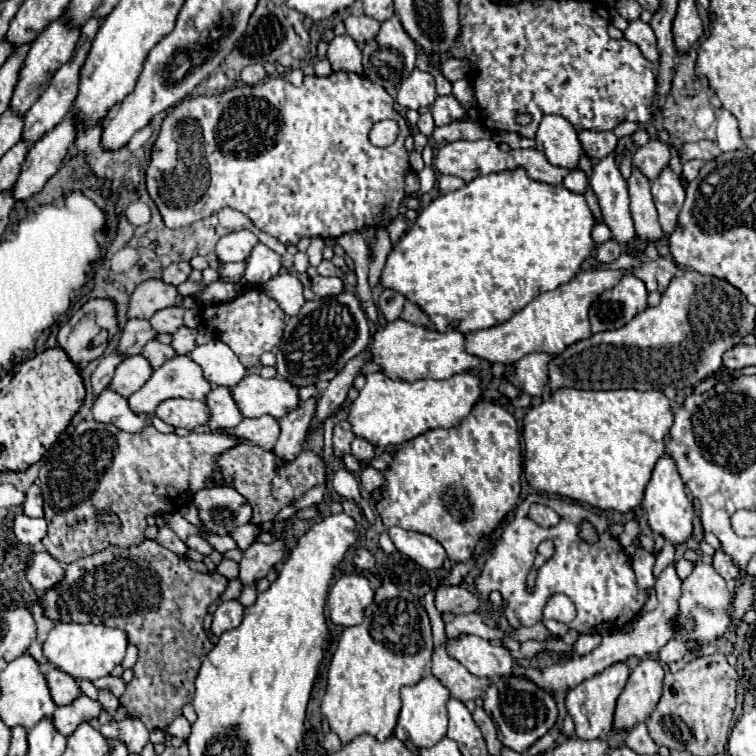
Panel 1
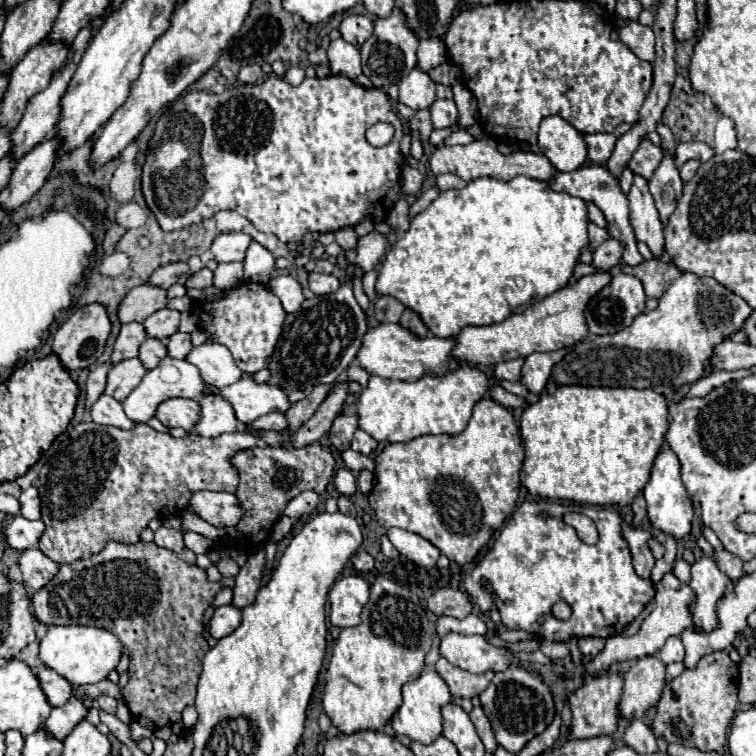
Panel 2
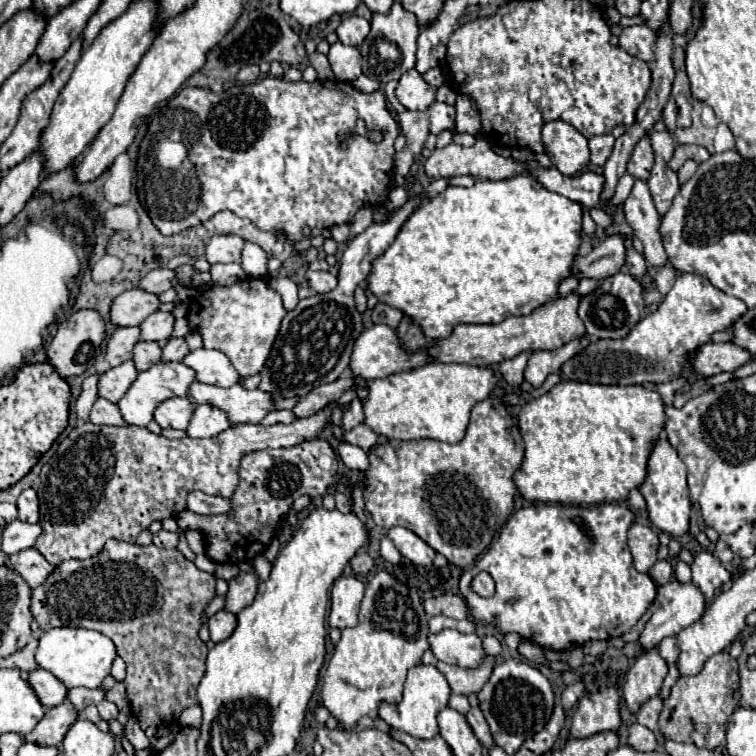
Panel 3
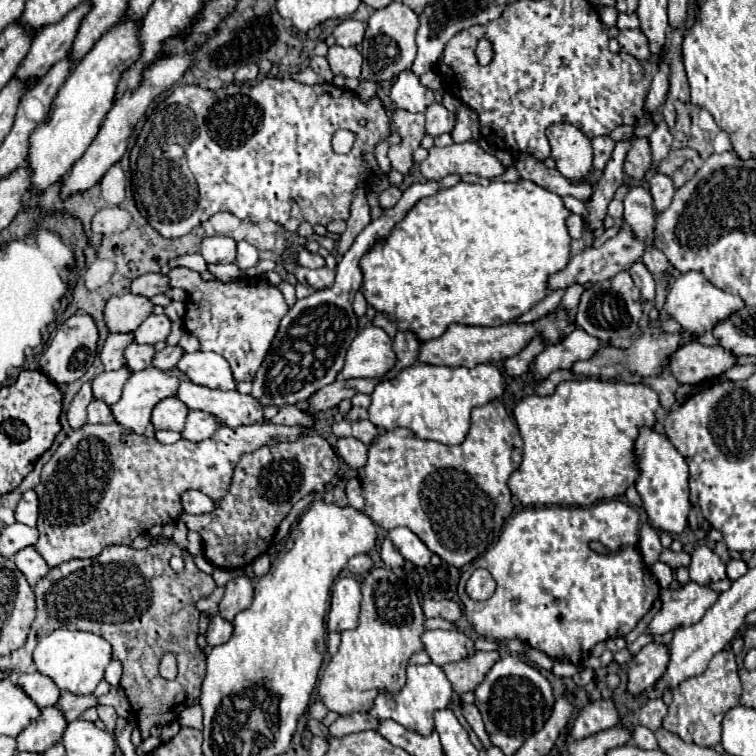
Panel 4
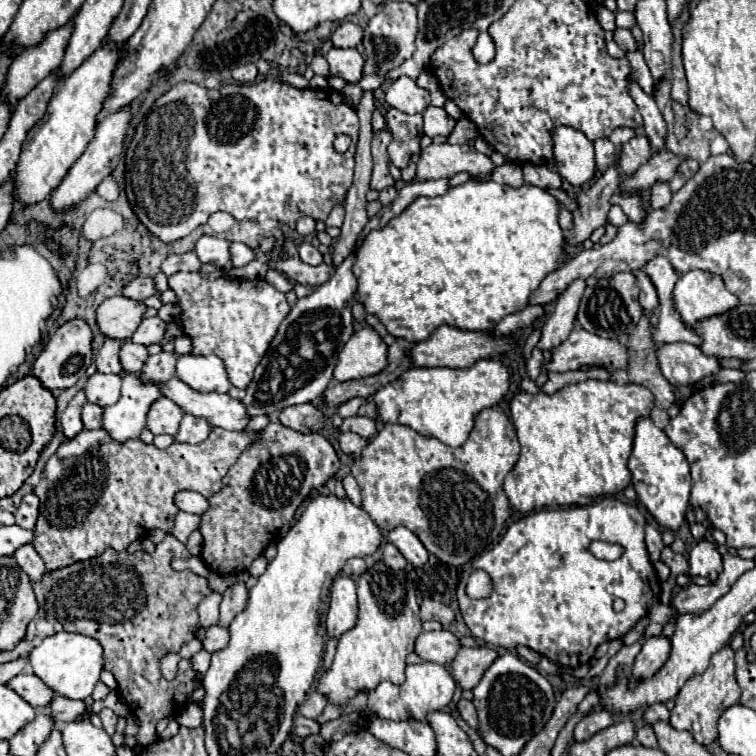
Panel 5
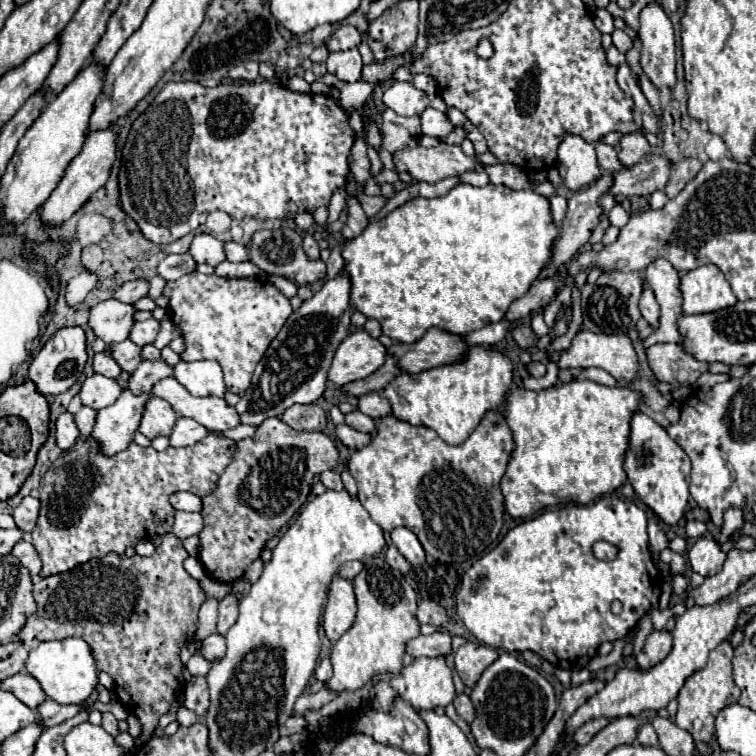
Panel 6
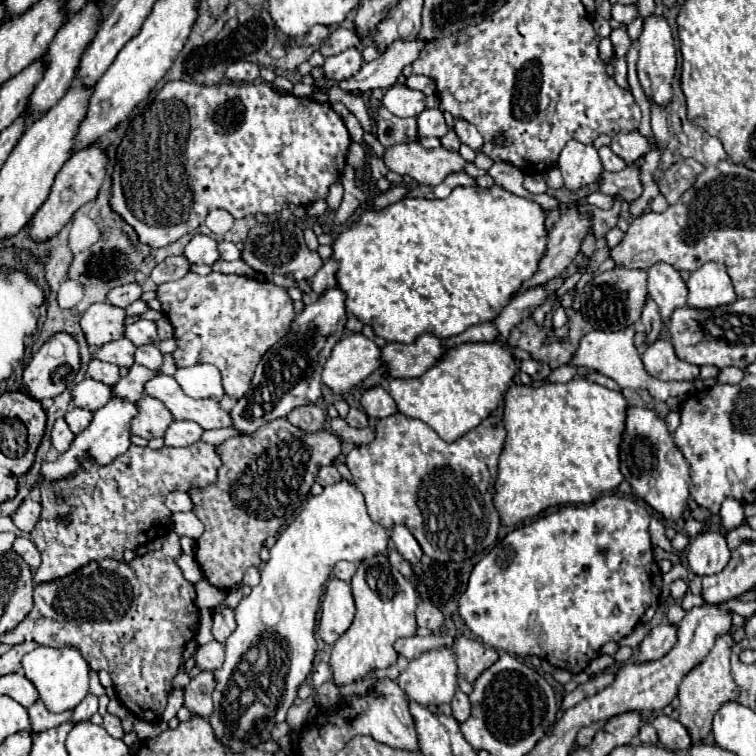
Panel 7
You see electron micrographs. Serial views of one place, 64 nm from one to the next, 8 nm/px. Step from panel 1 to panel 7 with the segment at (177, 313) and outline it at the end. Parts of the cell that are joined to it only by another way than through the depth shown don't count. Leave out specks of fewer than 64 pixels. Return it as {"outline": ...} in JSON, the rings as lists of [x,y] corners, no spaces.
{"outline":[[[136,320],[130,326],[126,326],[124,336],[134,344],[134,346],[144,346],[156,342],[156,324],[150,320]]]}

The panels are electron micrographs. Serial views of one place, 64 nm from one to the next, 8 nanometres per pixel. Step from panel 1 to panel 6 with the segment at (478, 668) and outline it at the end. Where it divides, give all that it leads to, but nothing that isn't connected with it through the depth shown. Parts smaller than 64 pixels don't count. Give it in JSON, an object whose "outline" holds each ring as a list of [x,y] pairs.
{"outline":[[[434,632],[430,636],[416,636],[406,642],[410,656],[448,656],[452,652],[452,638],[448,632]]]}

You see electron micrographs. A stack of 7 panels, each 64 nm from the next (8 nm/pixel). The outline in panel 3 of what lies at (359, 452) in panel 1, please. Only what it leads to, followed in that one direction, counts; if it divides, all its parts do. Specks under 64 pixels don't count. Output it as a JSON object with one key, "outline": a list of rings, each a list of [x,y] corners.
{"outline":[[[364,422],[358,424],[358,426],[352,428],[352,430],[344,430],[342,436],[344,436],[346,442],[356,444],[356,446],[364,448],[366,452],[372,450],[372,448],[378,444],[378,434],[376,434],[368,424],[364,424]]]}

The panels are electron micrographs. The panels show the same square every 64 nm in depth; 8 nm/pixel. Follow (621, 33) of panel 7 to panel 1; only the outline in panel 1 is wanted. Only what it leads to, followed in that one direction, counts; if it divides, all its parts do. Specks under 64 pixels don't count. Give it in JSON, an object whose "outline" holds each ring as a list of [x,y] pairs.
{"outline":[[[632,20],[628,28],[624,30],[624,38],[636,44],[642,52],[642,56],[650,62],[658,62],[658,50],[656,50],[656,36],[650,28],[650,24],[644,24],[642,20]]]}

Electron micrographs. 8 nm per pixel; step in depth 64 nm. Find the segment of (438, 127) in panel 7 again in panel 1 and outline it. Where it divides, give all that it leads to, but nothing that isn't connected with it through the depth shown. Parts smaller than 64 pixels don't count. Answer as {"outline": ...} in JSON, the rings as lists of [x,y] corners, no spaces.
{"outline":[[[452,94],[450,96],[438,96],[436,102],[430,106],[430,112],[434,116],[436,126],[446,126],[446,124],[462,120],[466,116],[464,108],[460,108],[458,100]]]}

